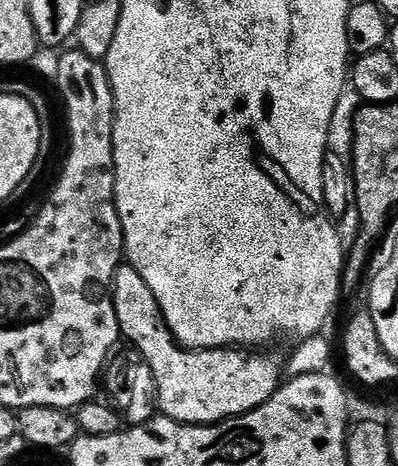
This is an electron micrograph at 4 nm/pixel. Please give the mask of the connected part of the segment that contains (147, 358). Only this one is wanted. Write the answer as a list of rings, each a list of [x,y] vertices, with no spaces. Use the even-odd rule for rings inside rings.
[[[121,265],[116,270],[116,276],[112,282],[112,300],[114,301],[114,313],[118,317],[118,325],[120,326],[121,336],[125,340],[136,346],[136,351],[139,358],[150,369],[150,373],[154,373],[154,381],[156,382],[156,402],[158,404],[158,411],[165,419],[173,419],[179,423],[187,423],[189,425],[207,425],[210,423],[223,423],[225,419],[233,419],[236,415],[245,415],[246,412],[254,410],[258,405],[262,405],[267,399],[273,395],[276,388],[282,383],[282,367],[281,364],[276,364],[274,360],[268,355],[260,355],[264,353],[257,353],[252,349],[233,349],[232,347],[210,347],[207,349],[185,349],[181,344],[176,342],[172,331],[168,327],[168,323],[164,320],[162,309],[158,305],[158,301],[154,297],[154,293],[150,289],[150,285],[146,285],[146,281],[142,281],[139,273],[130,265]]]

